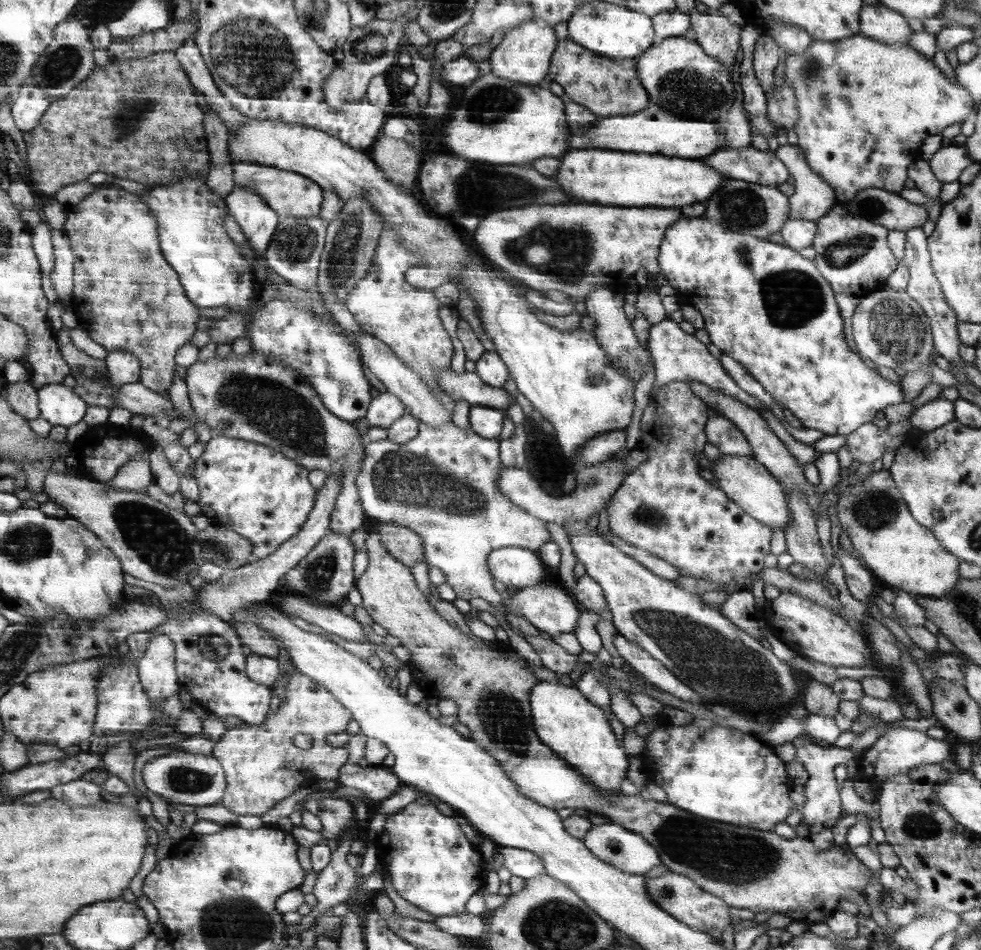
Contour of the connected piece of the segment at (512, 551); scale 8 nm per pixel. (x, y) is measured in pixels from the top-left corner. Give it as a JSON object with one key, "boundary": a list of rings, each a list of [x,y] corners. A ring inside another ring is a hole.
{"boundary":[[[504,547],[488,554],[488,569],[495,580],[506,587],[524,589],[543,583],[545,570],[535,552],[518,547]]]}

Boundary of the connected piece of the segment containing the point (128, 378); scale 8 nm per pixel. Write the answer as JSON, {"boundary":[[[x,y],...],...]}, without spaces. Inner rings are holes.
{"boundary":[[[115,350],[107,354],[105,361],[113,384],[124,385],[142,380],[142,362],[136,354],[126,350]]]}

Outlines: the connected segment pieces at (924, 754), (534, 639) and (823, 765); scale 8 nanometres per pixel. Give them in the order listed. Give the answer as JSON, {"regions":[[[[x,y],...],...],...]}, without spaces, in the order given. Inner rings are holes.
{"regions":[[[[887,723],[883,734],[856,761],[856,778],[869,784],[869,790],[874,794],[873,801],[875,801],[879,796],[881,786],[889,778],[893,778],[897,774],[905,774],[915,766],[929,764],[941,767],[941,760],[945,760],[949,756],[951,756],[951,750],[949,750],[949,744],[945,744],[945,740],[933,740],[933,738],[925,736],[925,732],[904,727],[901,723]]],[[[532,634],[521,637],[530,644],[539,656],[542,666],[547,670],[567,676],[577,666],[575,662],[578,658],[555,644],[555,641]]],[[[803,736],[791,740],[791,745],[795,747],[795,759],[801,763],[801,766],[808,774],[806,784],[803,786],[805,802],[801,809],[801,820],[808,828],[815,823],[823,824],[827,820],[842,818],[840,799],[838,795],[837,782],[835,781],[833,769],[835,766],[844,765],[845,762],[854,760],[851,750],[835,747],[821,747],[813,740],[805,740]]]]}

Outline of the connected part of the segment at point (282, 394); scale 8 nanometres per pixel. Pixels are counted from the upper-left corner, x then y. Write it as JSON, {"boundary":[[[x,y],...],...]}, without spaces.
{"boundary":[[[250,350],[242,357],[231,353],[222,359],[215,355],[208,361],[197,361],[192,367],[185,369],[185,383],[192,409],[200,420],[208,423],[213,437],[227,435],[229,438],[263,443],[288,455],[306,469],[323,470],[327,475],[339,473],[344,487],[332,516],[332,532],[350,537],[365,524],[367,514],[360,491],[357,490],[356,478],[360,476],[360,464],[367,453],[367,441],[360,436],[360,431],[354,423],[345,422],[345,419],[328,410],[316,388],[305,377],[281,361],[269,359],[255,350]]]}

